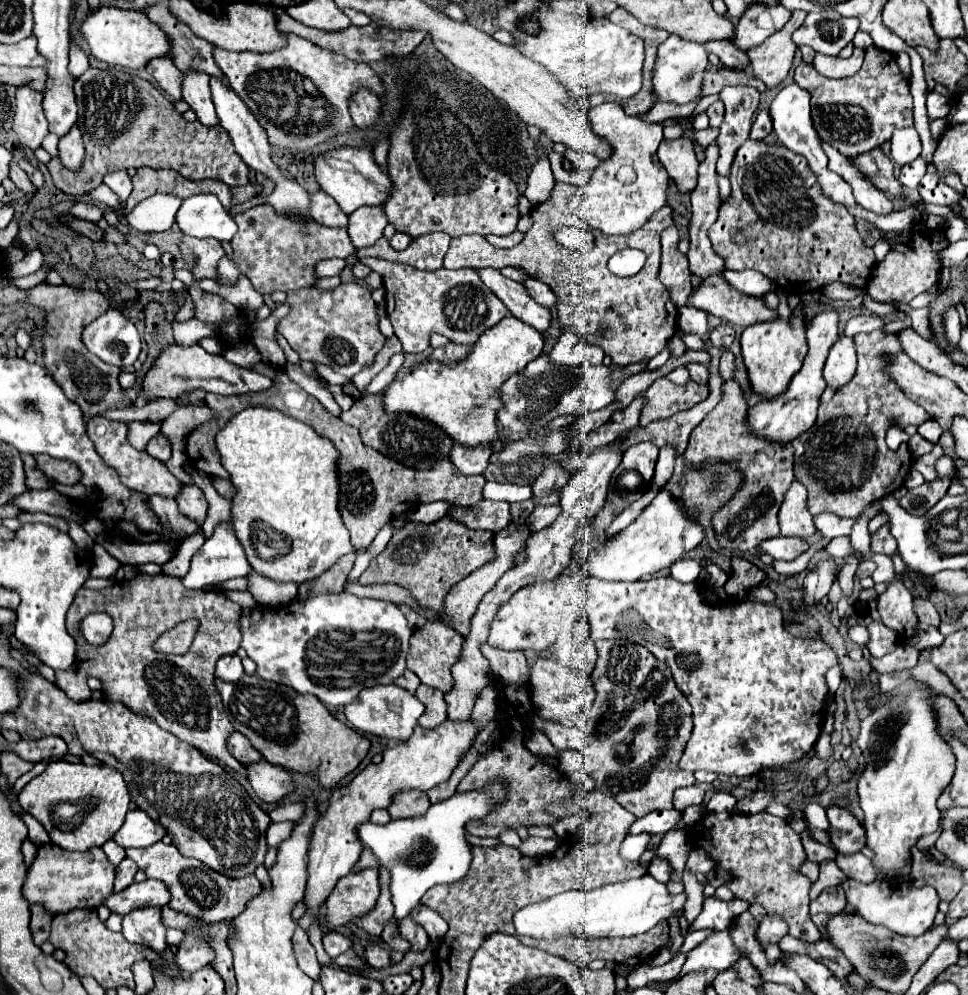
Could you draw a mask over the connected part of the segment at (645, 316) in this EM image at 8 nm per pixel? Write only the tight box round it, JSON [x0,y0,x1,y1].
[444,182,678,364]

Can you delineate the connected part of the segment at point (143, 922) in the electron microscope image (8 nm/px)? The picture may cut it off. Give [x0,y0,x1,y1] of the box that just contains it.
[122,908,168,952]

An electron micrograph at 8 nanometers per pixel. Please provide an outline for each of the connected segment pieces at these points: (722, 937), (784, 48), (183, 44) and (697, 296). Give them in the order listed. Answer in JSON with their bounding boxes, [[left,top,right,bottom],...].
[[682,932,742,974],[746,10,806,90],[144,2,222,76],[686,276,778,328]]

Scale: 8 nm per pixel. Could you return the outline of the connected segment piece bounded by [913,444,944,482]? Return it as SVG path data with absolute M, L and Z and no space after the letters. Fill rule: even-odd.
M935 444L930 453L918 457L916 463L914 461L913 467L924 476L925 481L931 482L937 478L935 463L943 455L943 448Z

